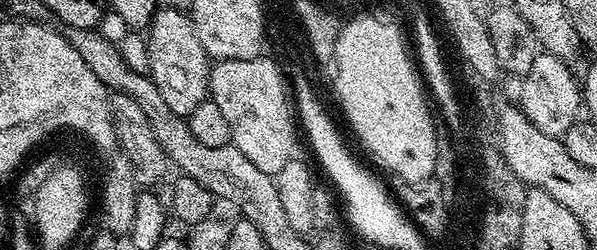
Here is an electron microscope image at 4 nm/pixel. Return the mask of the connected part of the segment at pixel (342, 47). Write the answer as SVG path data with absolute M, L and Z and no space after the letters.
M374 19L346 25L344 37L335 49L335 65L336 97L340 100L340 109L349 127L356 132L361 147L372 156L373 163L381 170L396 169L396 173L412 177L412 181L416 181L416 177L424 177L424 173L432 169L432 154L436 152L438 144L436 125L428 110L430 101L426 89L416 89L417 77L412 77L412 69L408 69L408 57L404 57L404 45L400 45L396 29L380 25L380 21Z

